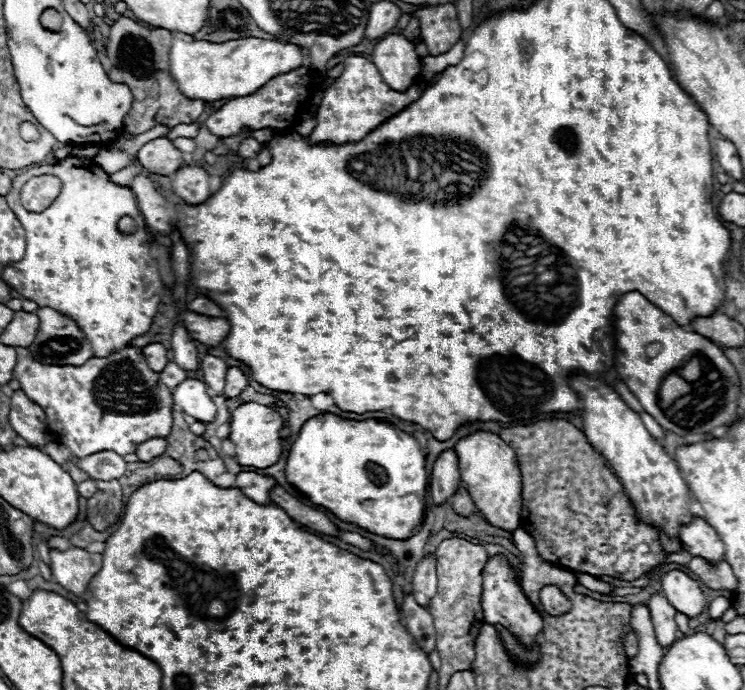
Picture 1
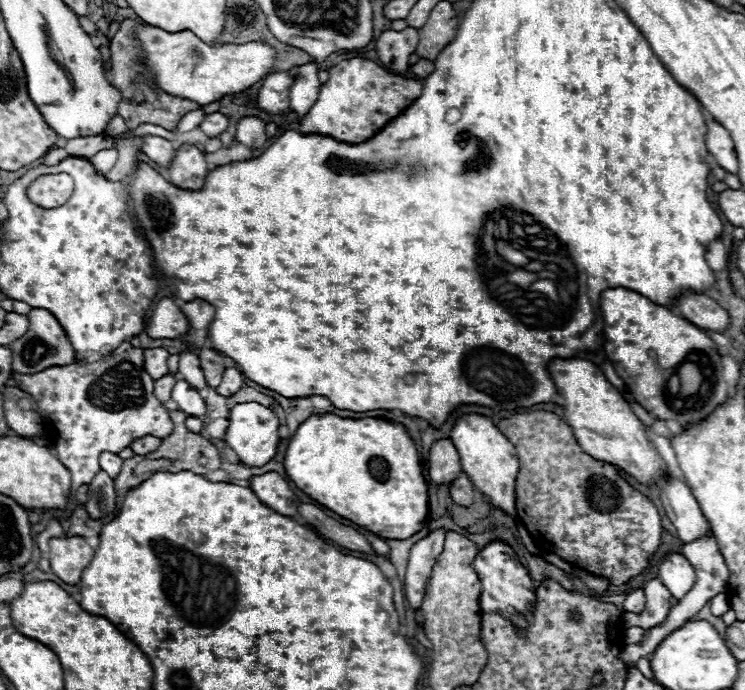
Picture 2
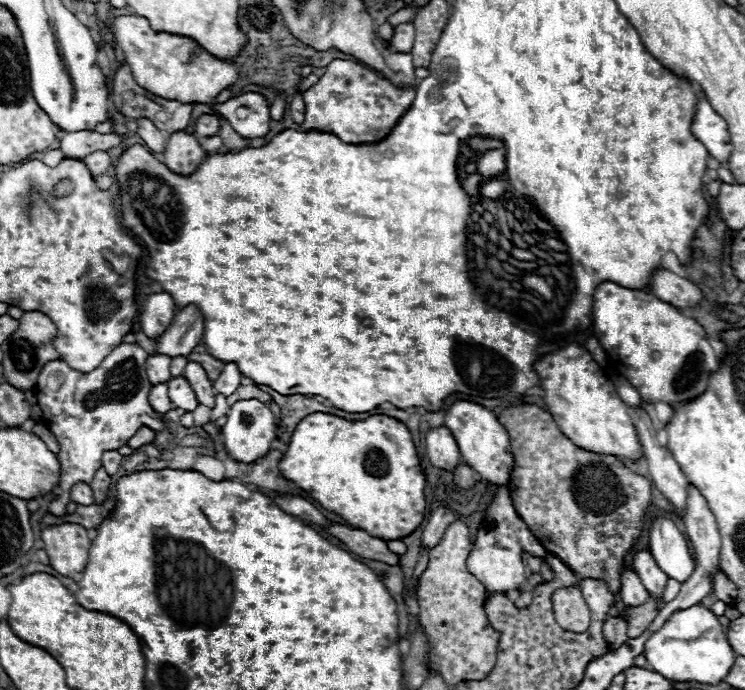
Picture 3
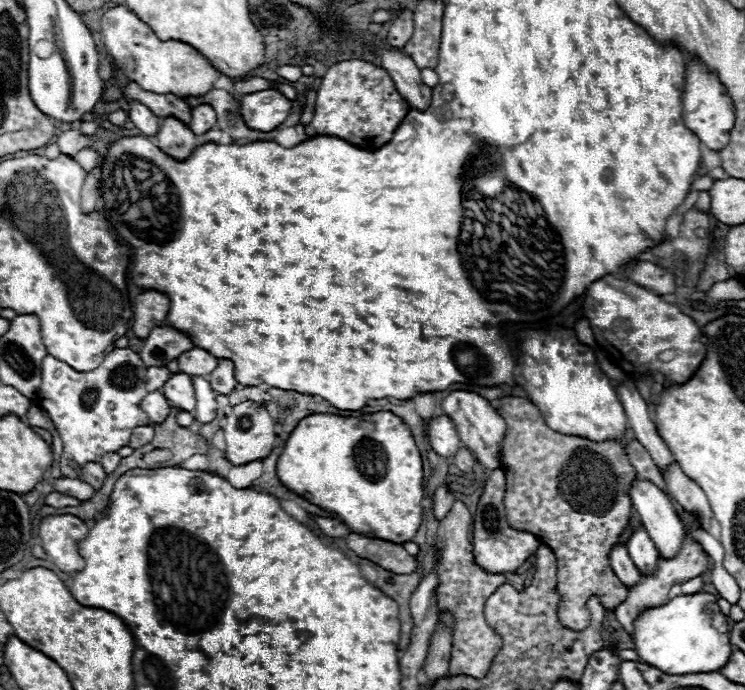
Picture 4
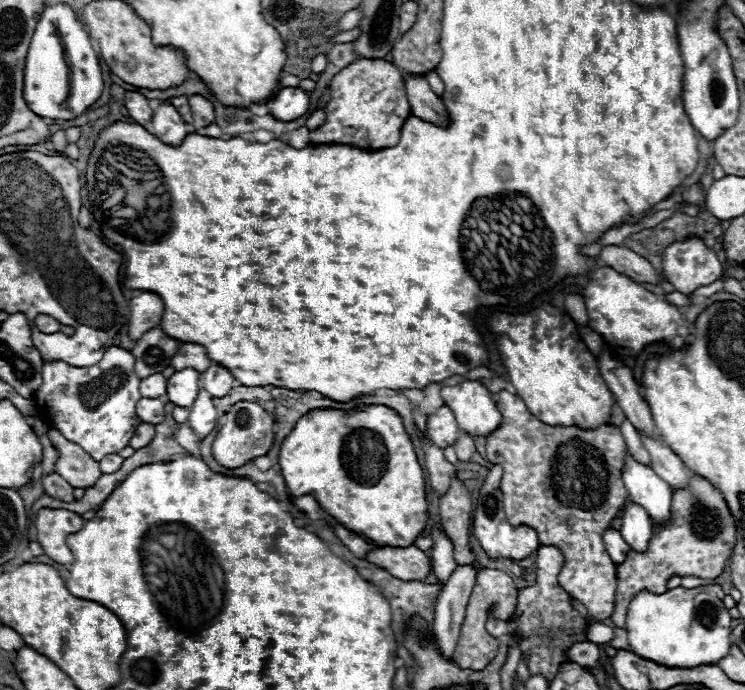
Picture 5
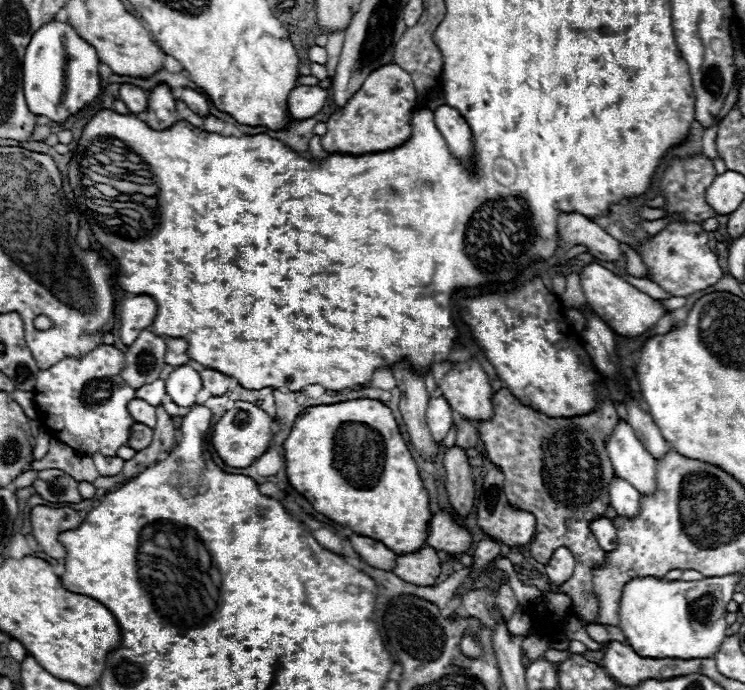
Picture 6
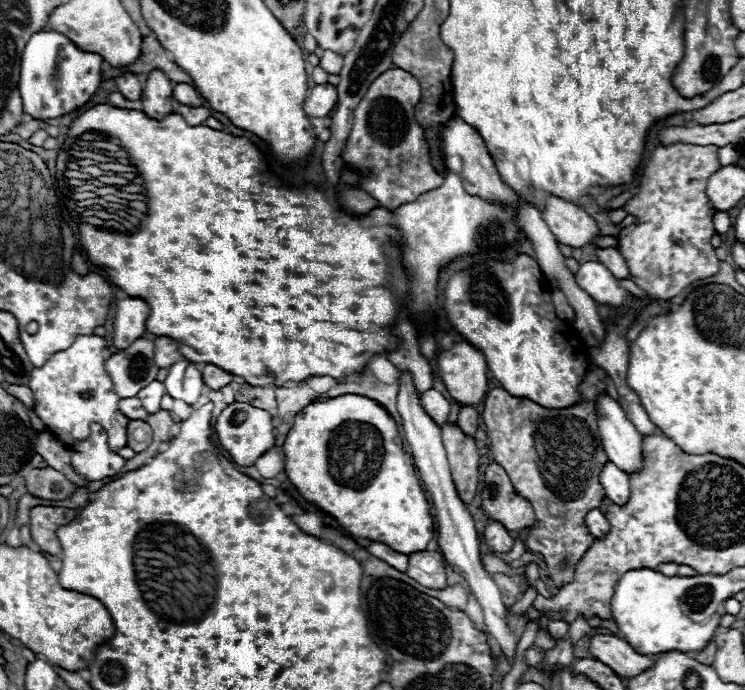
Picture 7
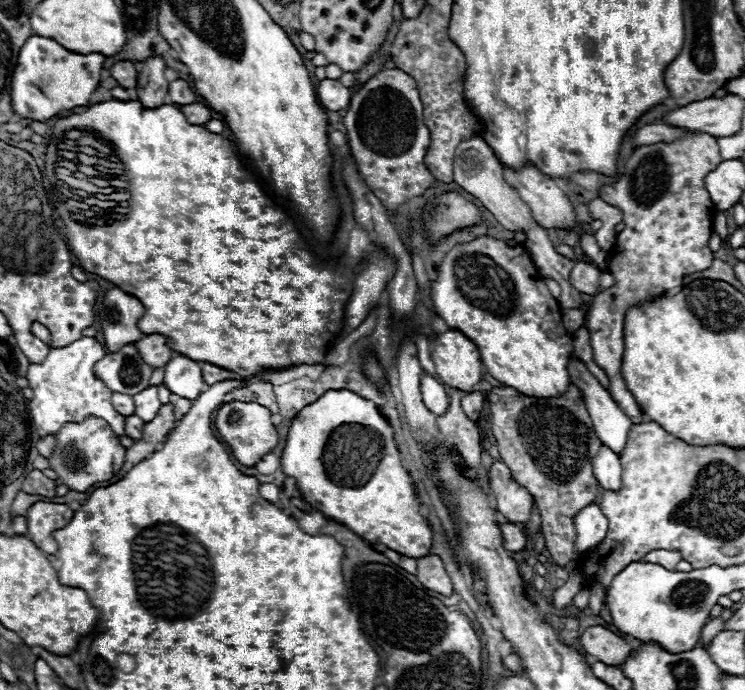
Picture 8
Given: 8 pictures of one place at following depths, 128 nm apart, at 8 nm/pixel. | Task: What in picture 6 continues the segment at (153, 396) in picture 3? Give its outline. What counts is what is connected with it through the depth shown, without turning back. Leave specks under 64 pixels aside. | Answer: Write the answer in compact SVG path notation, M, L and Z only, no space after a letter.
M130 400L128 402L128 412L132 412L132 418L136 422L142 422L142 424L148 424L150 428L156 426L156 408L150 406L146 400Z

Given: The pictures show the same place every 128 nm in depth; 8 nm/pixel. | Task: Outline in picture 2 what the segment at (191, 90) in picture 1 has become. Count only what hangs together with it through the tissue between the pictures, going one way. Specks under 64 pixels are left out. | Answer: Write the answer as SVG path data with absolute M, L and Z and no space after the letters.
M148 26L138 32L146 42L146 62L150 64L156 82L172 96L196 100L200 106L220 100L226 94L238 94L262 80L276 62L276 50L266 42L246 44L206 44L192 32L164 32L162 28Z

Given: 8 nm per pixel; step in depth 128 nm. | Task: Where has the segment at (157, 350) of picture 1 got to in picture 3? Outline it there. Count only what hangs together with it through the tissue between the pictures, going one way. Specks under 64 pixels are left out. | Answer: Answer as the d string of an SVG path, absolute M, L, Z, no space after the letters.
M150 354L146 360L146 372L148 372L148 380L152 380L152 384L168 382L172 378L170 376L170 356Z

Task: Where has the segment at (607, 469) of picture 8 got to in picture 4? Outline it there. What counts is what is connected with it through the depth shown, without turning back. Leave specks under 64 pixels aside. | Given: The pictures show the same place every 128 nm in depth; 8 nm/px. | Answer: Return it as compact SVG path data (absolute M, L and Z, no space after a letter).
M640 526L628 540L628 552L632 556L632 562L644 576L654 576L658 570L658 552L646 534L644 526Z

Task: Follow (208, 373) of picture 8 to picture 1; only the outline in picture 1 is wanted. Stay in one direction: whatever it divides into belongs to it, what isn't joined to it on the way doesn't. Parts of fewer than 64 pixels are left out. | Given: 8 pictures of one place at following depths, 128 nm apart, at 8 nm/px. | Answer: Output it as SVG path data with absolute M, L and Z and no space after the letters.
M230 366L226 372L226 386L224 386L224 396L226 398L236 398L244 388L248 386L248 376L244 374L242 368Z

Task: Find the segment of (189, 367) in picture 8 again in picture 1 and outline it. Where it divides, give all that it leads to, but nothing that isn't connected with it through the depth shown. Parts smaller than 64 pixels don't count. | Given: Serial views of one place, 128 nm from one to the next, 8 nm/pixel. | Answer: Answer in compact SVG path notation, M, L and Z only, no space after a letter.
M186 378L182 384L176 386L172 396L174 396L174 404L178 404L182 412L190 414L192 418L200 422L214 420L216 406L212 402L212 396L208 394L208 386L202 380Z

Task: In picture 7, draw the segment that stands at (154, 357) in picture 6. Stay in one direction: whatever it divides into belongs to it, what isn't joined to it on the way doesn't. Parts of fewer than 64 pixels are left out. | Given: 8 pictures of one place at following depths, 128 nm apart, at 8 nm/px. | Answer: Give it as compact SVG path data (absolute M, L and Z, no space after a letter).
M138 338L128 348L110 356L106 368L118 396L136 396L144 386L156 380L160 370L154 364L154 340Z

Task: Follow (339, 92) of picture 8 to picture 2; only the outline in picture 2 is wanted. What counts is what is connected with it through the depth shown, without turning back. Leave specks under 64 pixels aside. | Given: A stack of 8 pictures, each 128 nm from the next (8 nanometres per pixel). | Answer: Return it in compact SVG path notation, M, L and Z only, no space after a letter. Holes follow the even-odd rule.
M192 110L192 112L188 112L188 114L178 122L178 126L176 126L174 132L188 132L188 130L196 128L196 126L202 122L204 116L206 116L206 114L204 114L202 110ZM258 116L240 118L236 124L236 140L250 150L262 150L266 144L264 120L260 120Z

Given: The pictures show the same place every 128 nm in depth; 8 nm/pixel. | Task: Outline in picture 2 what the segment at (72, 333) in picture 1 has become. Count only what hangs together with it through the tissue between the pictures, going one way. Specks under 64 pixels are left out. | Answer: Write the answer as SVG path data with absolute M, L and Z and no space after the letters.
M34 308L34 310L30 310L28 320L30 320L28 332L10 344L12 358L14 358L12 370L16 370L16 372L40 372L44 368L56 366L56 364L74 364L76 362L74 346L70 344L66 330L62 330L60 322L54 318L52 312L42 310L42 308Z

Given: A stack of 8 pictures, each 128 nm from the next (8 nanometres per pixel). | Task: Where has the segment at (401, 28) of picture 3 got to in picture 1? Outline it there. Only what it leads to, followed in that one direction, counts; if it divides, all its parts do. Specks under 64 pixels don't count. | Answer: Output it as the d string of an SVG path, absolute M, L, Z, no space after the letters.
M388 34L380 40L372 52L372 62L382 74L384 82L398 92L408 90L418 82L422 72L422 60L416 54L414 44L398 34Z

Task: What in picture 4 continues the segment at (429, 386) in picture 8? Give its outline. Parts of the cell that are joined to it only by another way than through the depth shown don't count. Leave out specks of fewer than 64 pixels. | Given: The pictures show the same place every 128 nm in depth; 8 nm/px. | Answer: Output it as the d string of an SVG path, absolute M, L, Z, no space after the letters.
M448 416L434 418L428 424L428 438L430 438L432 450L442 458L454 458L454 454L462 446L458 432L456 432L456 428Z

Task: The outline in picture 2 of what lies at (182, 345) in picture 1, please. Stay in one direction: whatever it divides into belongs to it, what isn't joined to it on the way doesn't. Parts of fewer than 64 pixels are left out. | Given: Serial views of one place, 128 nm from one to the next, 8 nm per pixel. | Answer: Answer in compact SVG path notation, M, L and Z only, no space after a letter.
M184 350L178 354L180 356L180 362L178 362L178 372L180 376L194 388L204 388L206 386L206 378L204 378L204 372L200 368L200 360L198 356L192 352L192 350Z

